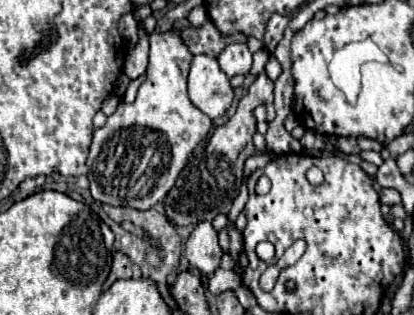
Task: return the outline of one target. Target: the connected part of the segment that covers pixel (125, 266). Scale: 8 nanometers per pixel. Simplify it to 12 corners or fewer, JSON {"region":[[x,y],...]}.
{"region":[[116,251],[104,289],[132,277],[132,261]]}

